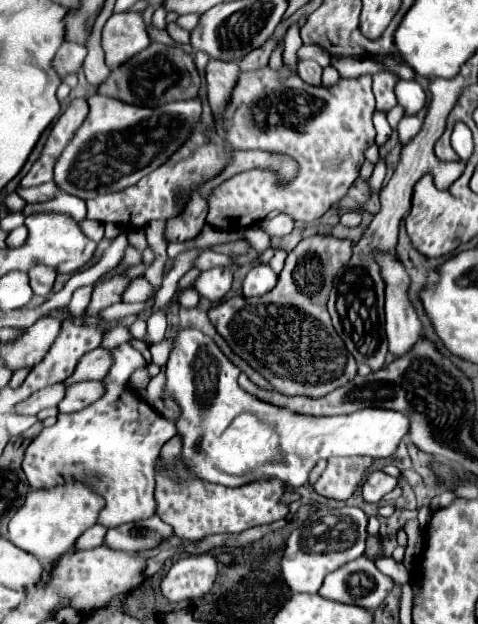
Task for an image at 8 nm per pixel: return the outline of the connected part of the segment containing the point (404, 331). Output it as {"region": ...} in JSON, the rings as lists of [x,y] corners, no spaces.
{"region":[[[380,254],[380,258],[376,258],[378,264],[382,266],[382,278],[386,282],[386,336],[388,336],[388,344],[390,344],[390,352],[392,356],[400,358],[404,354],[408,354],[408,350],[412,350],[412,346],[418,342],[420,338],[420,320],[416,316],[414,306],[408,300],[408,274],[404,270],[404,264],[390,254]]]}

